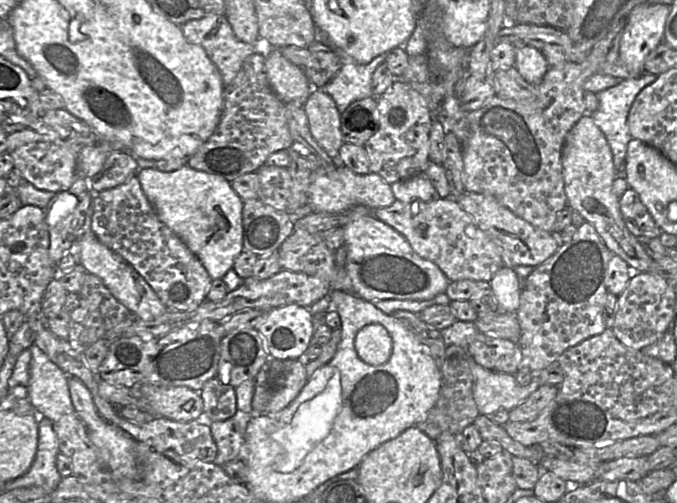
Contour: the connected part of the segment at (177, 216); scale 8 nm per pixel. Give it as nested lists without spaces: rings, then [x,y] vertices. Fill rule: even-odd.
[[[188,165],[171,172],[141,168],[136,176],[158,219],[200,260],[211,280],[222,279],[233,268],[236,257],[243,250],[243,201],[233,190],[231,182],[217,175],[192,169]]]

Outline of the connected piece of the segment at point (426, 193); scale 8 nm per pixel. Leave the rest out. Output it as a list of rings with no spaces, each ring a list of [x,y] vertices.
[[[419,173],[407,179],[391,184],[395,200],[405,203],[413,201],[429,202],[439,199],[437,190],[425,173]]]

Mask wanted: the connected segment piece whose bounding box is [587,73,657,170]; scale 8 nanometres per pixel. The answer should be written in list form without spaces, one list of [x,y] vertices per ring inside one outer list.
[[[643,73],[637,77],[622,79],[610,88],[597,93],[598,109],[591,115],[594,123],[605,135],[610,146],[616,170],[625,162],[627,146],[632,139],[628,127],[628,115],[636,96],[653,83],[657,75]]]

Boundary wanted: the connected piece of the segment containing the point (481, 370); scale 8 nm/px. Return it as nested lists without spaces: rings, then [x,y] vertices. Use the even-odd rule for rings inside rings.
[[[468,355],[467,360],[473,377],[473,397],[480,415],[489,416],[498,410],[510,411],[542,385],[538,372],[528,385],[521,386],[513,374],[486,369]]]

